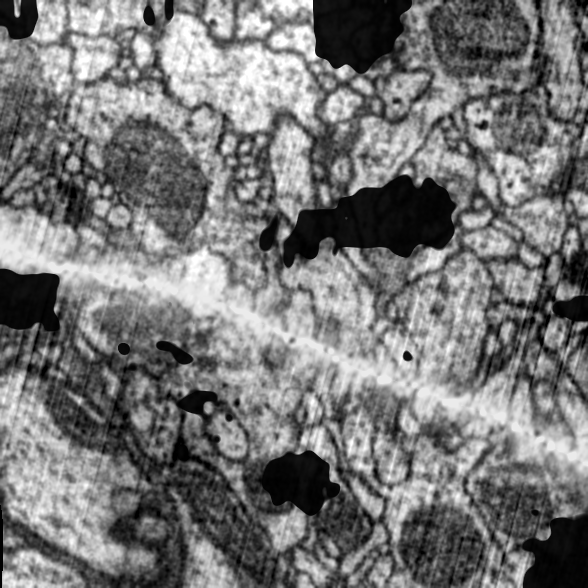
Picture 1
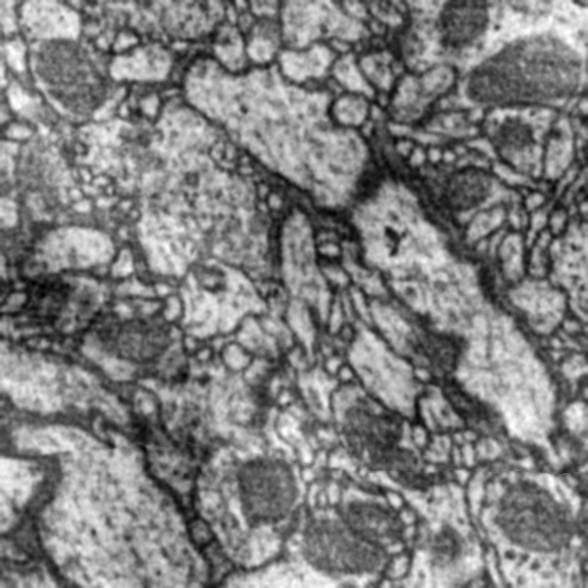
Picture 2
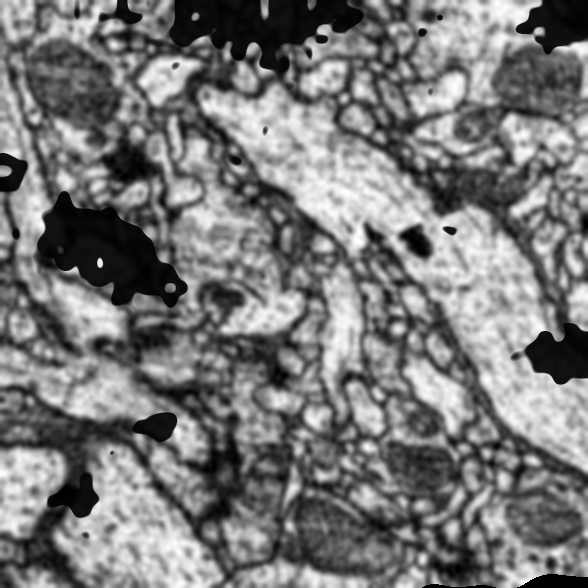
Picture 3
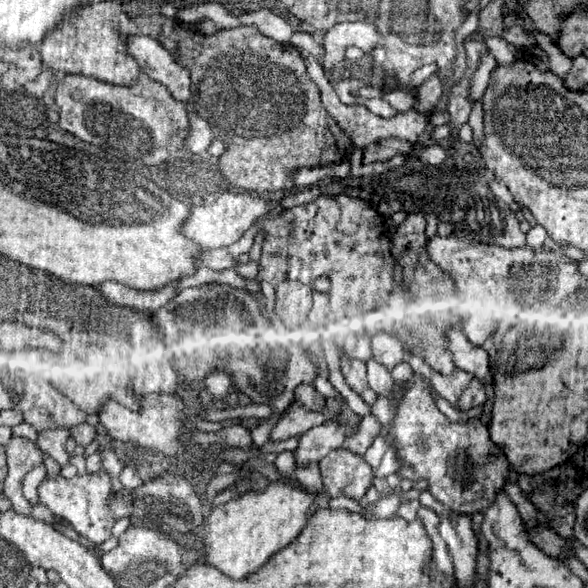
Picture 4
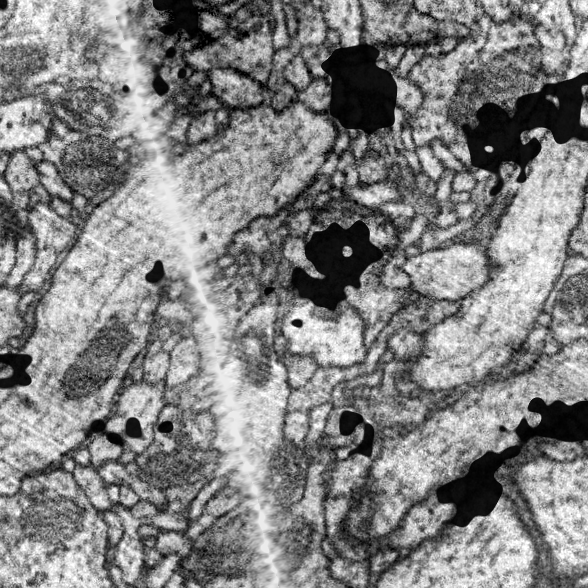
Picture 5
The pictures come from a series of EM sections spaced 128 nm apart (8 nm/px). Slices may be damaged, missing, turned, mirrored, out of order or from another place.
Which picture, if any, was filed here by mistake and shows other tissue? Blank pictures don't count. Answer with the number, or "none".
4

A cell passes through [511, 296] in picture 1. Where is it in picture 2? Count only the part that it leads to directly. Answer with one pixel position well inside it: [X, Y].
[545, 307]

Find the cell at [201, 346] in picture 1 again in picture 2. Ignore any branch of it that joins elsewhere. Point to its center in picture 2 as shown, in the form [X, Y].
[249, 490]

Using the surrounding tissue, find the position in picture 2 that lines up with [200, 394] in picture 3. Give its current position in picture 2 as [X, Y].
[169, 402]

